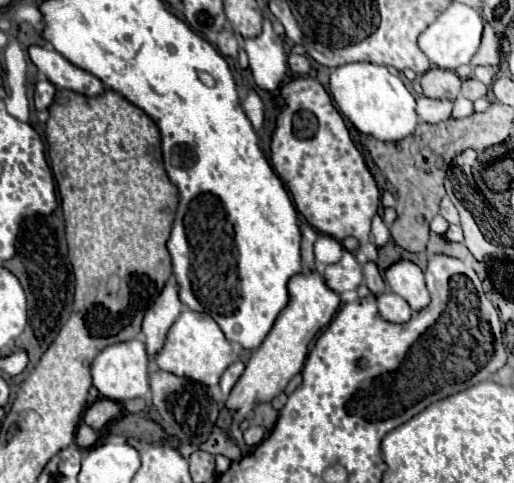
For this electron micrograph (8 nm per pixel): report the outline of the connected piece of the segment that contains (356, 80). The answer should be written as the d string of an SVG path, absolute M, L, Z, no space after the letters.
M358 61L336 67L330 75L330 93L340 113L346 115L352 125L364 135L372 135L380 141L400 141L412 135L416 129L416 101L402 79L392 75L384 65Z

